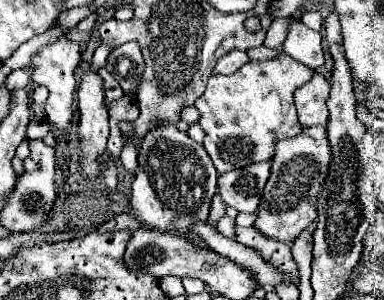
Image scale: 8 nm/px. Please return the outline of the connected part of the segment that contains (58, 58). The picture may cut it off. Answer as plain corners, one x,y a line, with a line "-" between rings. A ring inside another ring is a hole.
61,36
55,44
43,48
31,60
31,66
35,66
35,70
31,74
31,80
35,84
43,84
49,90
49,98
45,102
45,112
47,112
47,120
49,120
51,128
55,128
59,132
65,132
71,126
71,118
73,118
73,90
75,90
73,72
75,72
79,62
81,62
79,44
69,42
65,36

